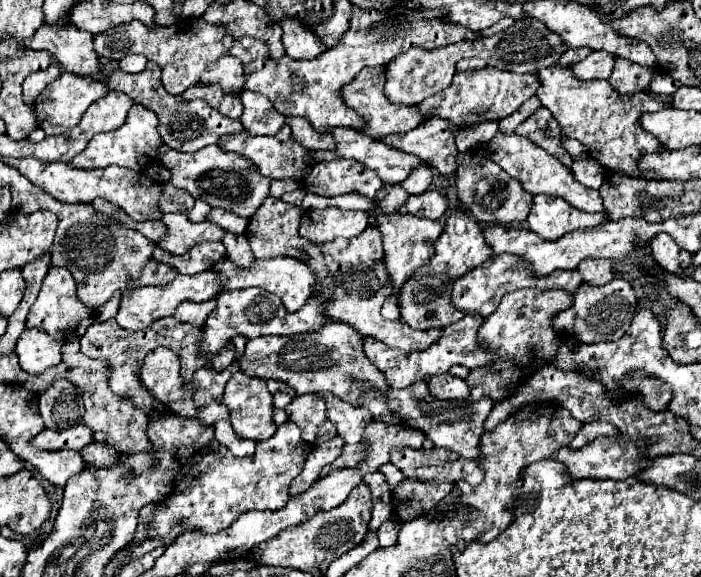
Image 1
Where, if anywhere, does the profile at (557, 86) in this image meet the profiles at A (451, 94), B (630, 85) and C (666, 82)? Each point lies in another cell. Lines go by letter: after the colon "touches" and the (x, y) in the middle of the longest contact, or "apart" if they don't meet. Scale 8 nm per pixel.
A: touches (539, 83)
B: touches (621, 94)
C: touches (657, 94)

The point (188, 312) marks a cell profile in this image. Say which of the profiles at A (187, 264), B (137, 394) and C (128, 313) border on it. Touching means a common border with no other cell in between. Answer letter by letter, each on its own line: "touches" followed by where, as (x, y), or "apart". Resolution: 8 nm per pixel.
A: apart
B: touches (186, 322)
C: touches (191, 301)

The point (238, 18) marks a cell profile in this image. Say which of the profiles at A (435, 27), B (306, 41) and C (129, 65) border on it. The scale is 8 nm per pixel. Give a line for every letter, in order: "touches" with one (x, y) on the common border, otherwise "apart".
A: touches (264, 44)
B: touches (281, 39)
C: apart

